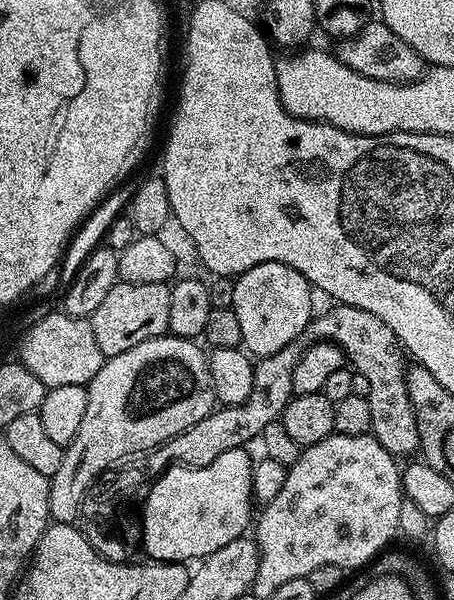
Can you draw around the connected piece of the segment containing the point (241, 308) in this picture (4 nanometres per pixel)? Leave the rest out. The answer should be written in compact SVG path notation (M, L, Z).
M266 261L246 269L234 279L232 311L238 313L238 325L242 329L242 347L257 360L286 349L298 339L314 318L312 311L314 288L298 269L282 265L278 261Z

